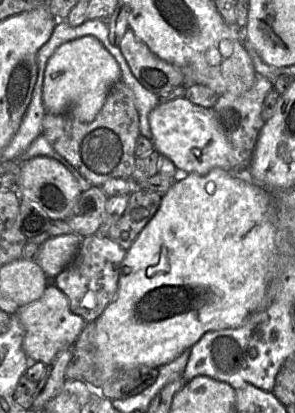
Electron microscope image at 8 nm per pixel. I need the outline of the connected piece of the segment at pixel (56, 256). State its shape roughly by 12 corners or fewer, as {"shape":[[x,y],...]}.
{"shape":[[75,233],[49,238],[36,263],[55,278],[72,262],[81,240]]}

